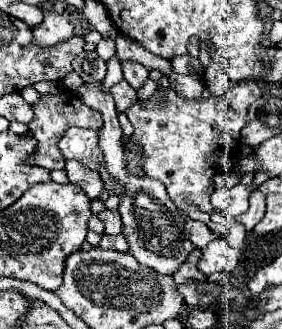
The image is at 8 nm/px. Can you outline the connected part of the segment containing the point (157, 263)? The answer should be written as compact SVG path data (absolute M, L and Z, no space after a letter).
M86 83L80 89L76 89L76 93L82 97L82 101L100 111L102 119L104 119L104 127L98 131L98 145L104 153L106 159L106 169L108 173L114 177L114 181L118 181L124 187L122 199L120 199L120 217L124 223L124 235L126 241L130 245L130 253L134 255L134 259L142 265L148 265L150 269L158 271L158 273L168 273L172 275L180 263L186 259L186 255L194 249L188 233L184 229L184 219L178 215L176 205L172 203L172 199L166 193L166 187L146 175L132 175L128 173L128 167L124 165L124 149L122 149L122 129L118 123L118 113L116 113L116 105L112 95L104 95L100 93L100 83Z

